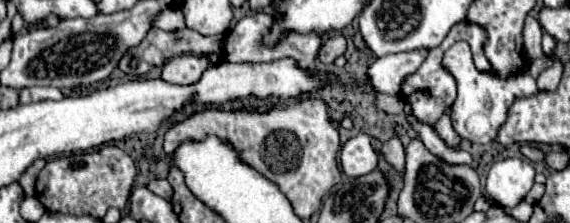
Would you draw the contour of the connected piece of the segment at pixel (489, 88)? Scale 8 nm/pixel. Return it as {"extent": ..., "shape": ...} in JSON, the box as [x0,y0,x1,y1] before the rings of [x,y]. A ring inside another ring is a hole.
{"extent":[443,41,537,143],"shape":[[[465,41],[455,43],[443,57],[445,67],[449,67],[449,73],[455,77],[457,81],[457,99],[451,105],[451,121],[453,121],[453,129],[463,137],[469,139],[473,143],[491,143],[497,135],[499,125],[505,121],[505,113],[507,107],[513,103],[513,99],[517,97],[529,97],[535,95],[537,89],[537,79],[531,77],[529,73],[521,73],[521,75],[513,75],[513,79],[505,79],[505,83],[501,83],[501,79],[497,79],[497,75],[491,73],[481,73],[475,69],[473,61],[471,61],[471,51],[469,45]]]}

